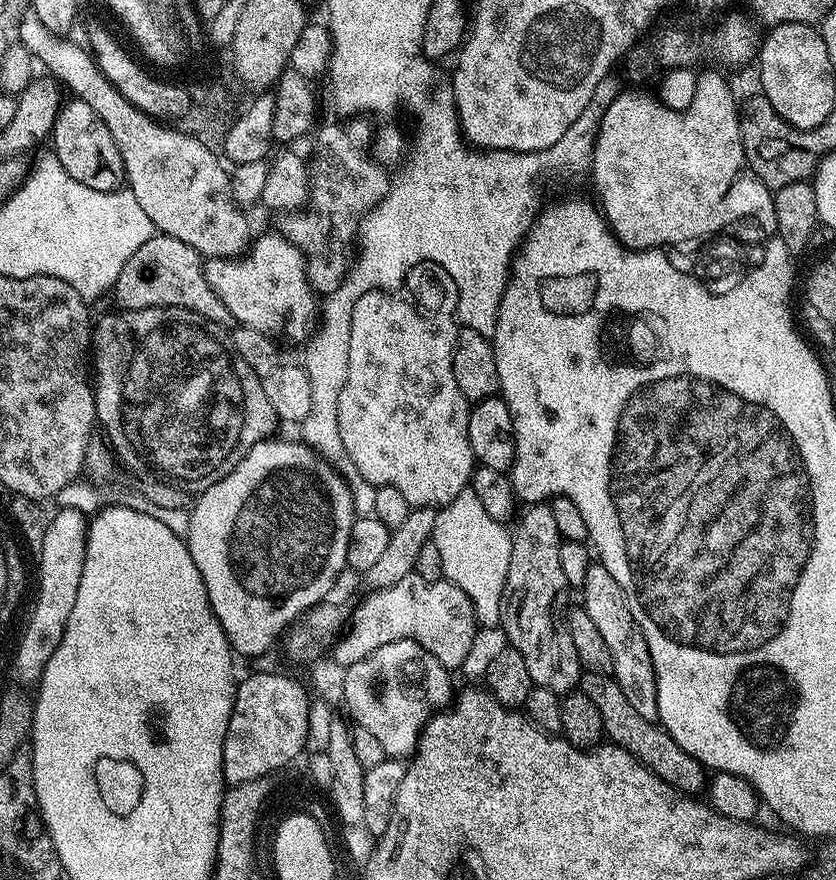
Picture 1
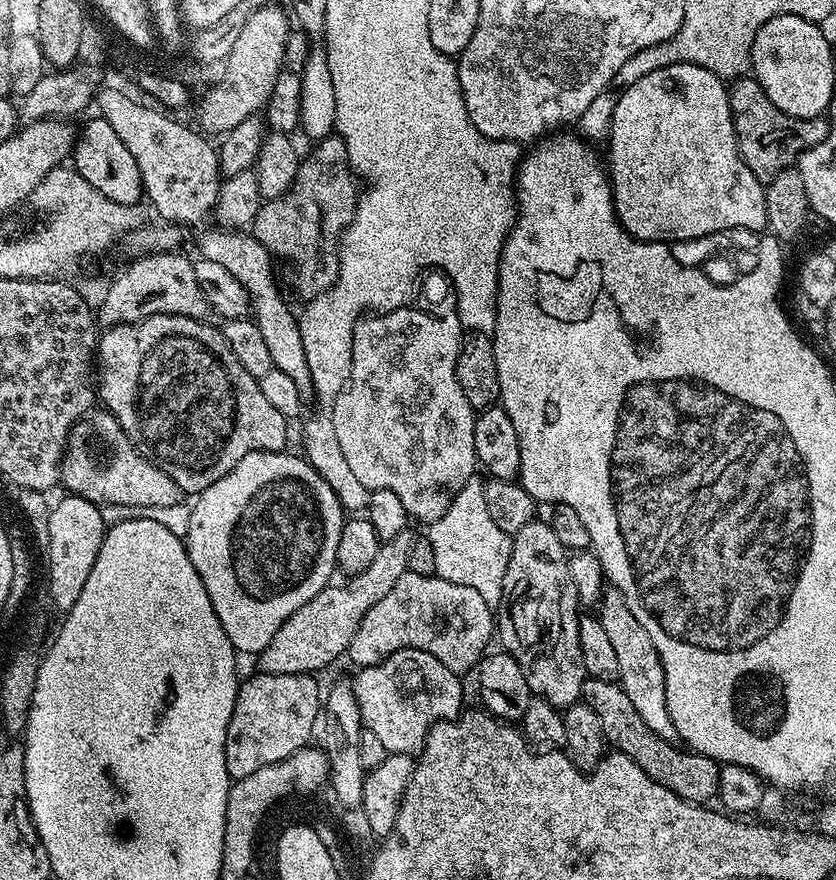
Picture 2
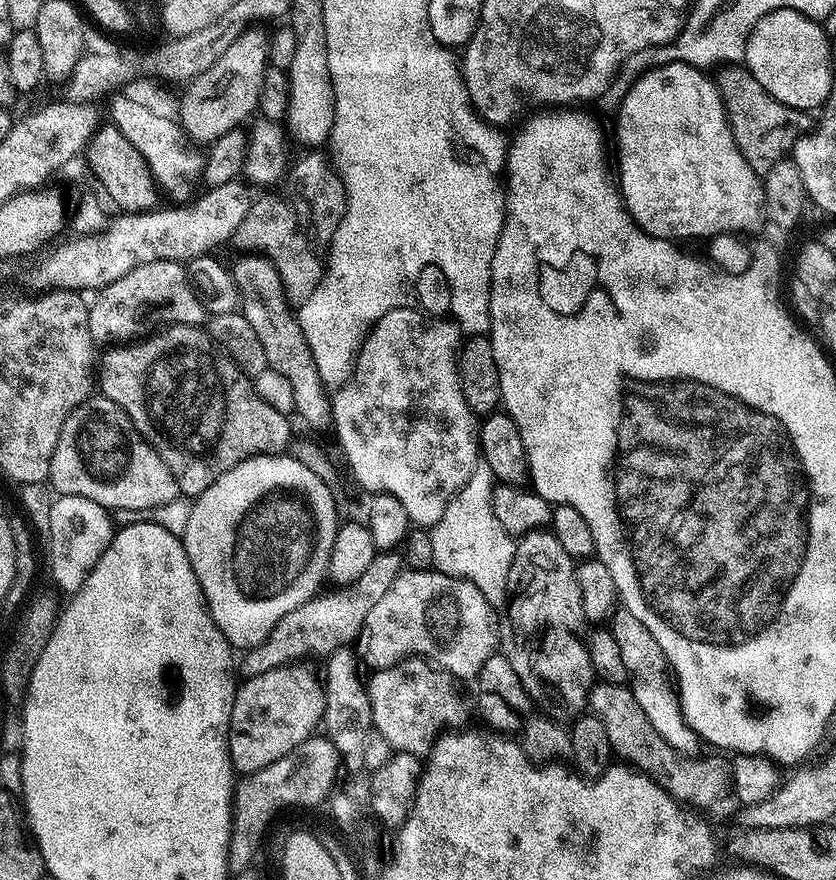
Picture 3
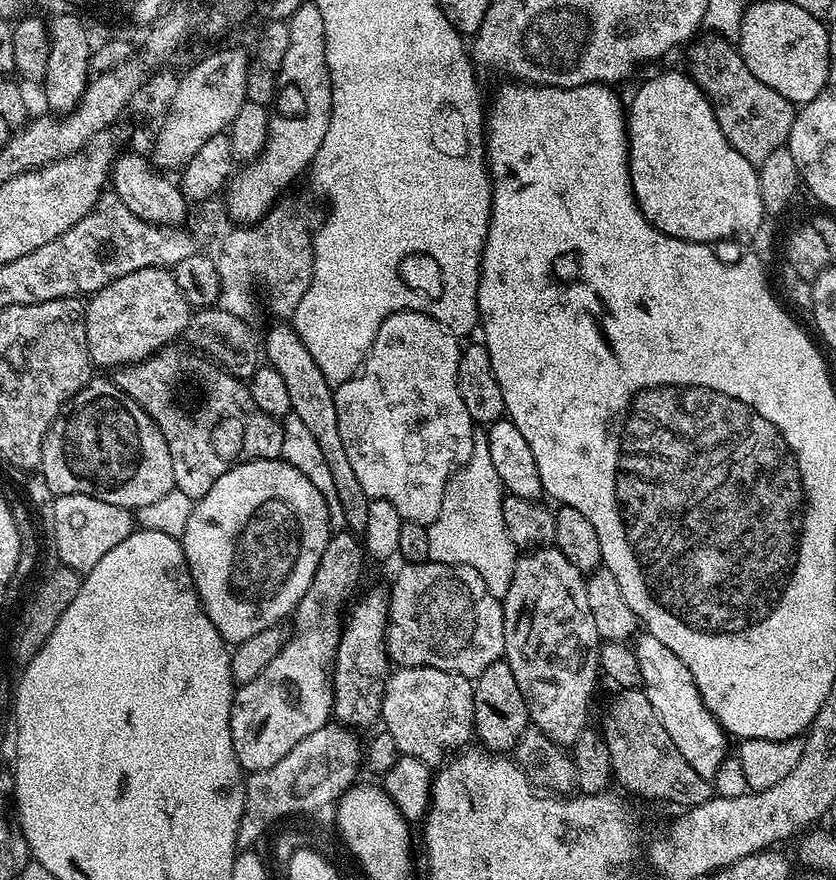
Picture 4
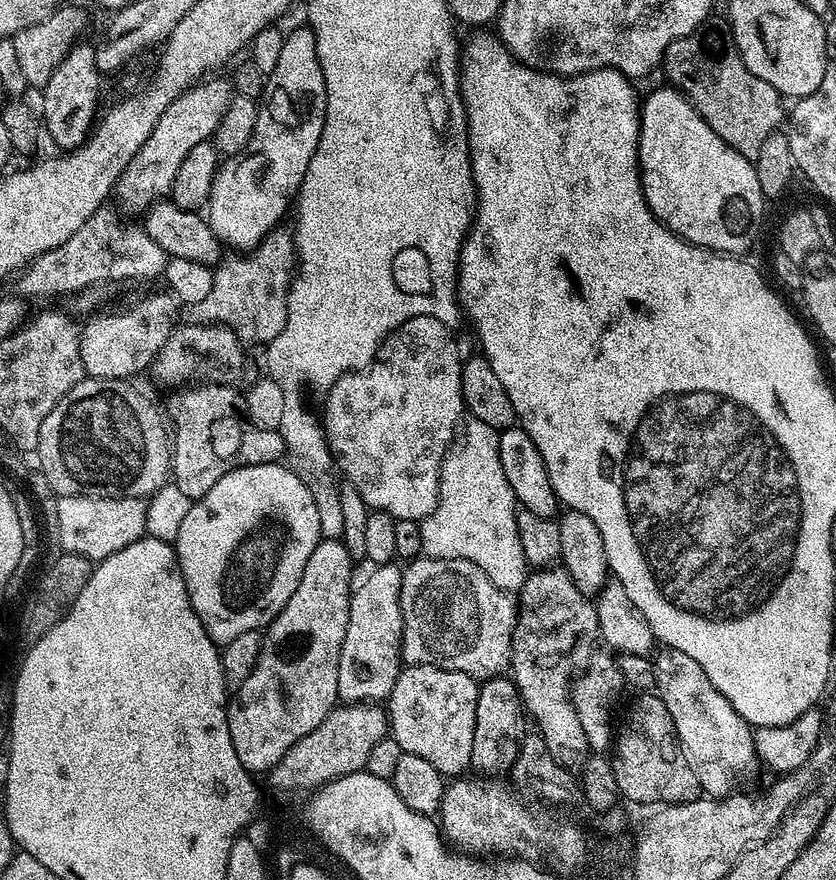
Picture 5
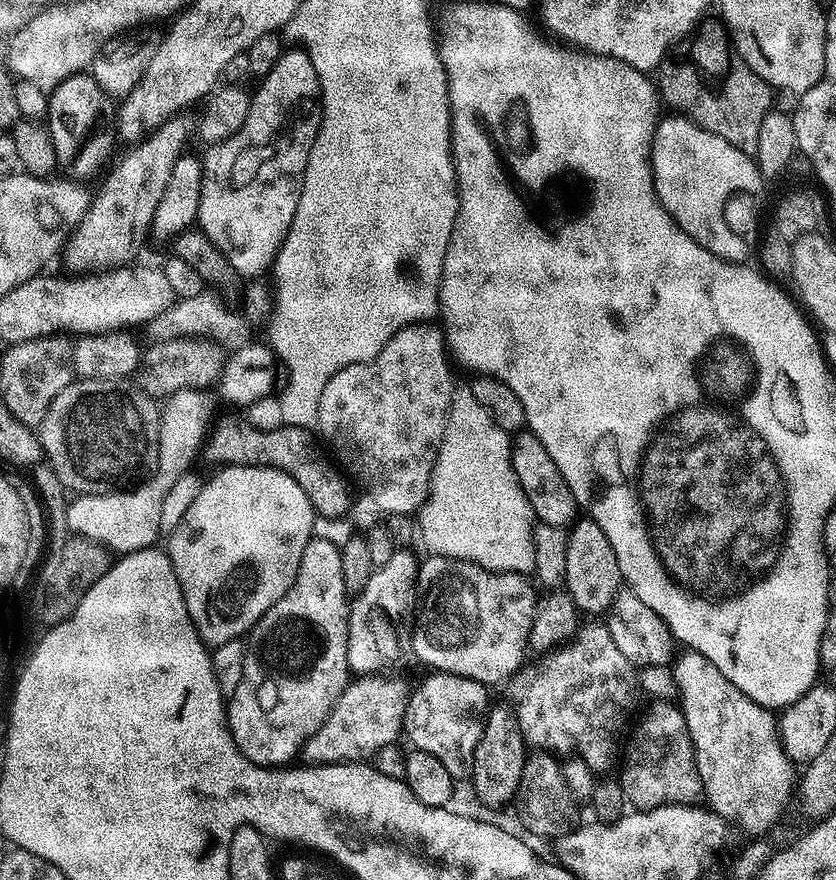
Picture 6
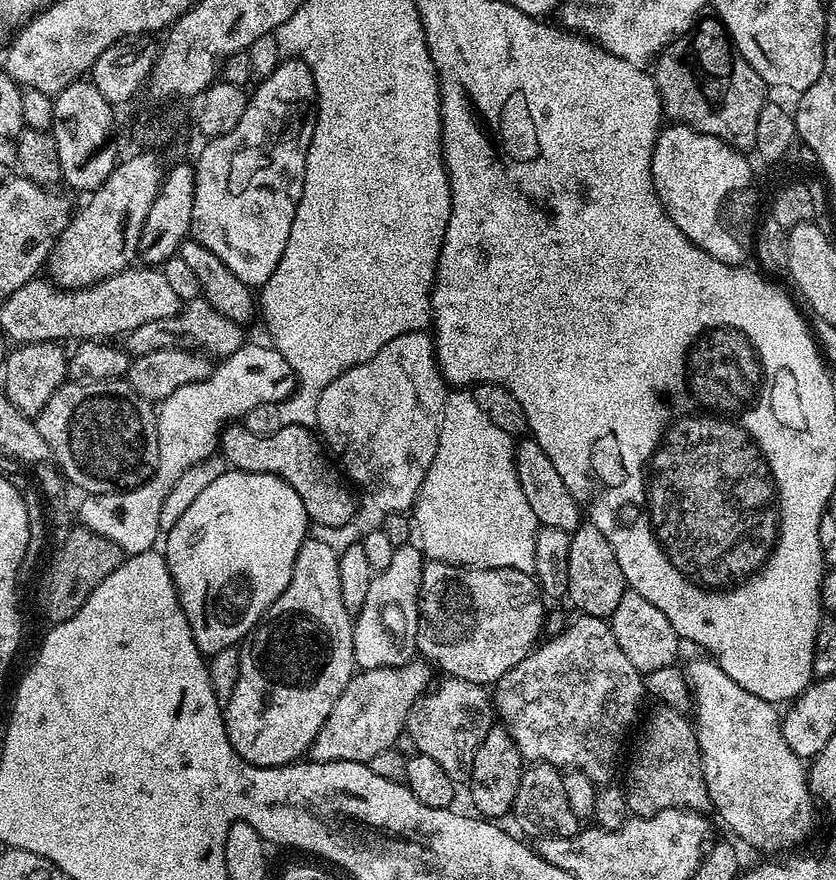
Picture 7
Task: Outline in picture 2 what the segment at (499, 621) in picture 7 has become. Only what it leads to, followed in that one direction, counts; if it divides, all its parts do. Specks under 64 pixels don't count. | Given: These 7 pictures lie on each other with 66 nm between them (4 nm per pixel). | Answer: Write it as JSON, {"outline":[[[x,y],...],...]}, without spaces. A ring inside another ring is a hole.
{"outline":[[[407,571],[394,583],[394,588],[380,602],[371,606],[362,618],[357,633],[350,642],[346,656],[360,668],[368,668],[372,664],[381,664],[390,654],[403,648],[426,650],[442,662],[451,672],[457,674],[471,673],[479,665],[482,657],[489,651],[488,643],[494,640],[494,610],[478,595],[478,590],[470,590],[470,586],[462,586],[458,582],[444,580],[440,576],[423,576]]]}

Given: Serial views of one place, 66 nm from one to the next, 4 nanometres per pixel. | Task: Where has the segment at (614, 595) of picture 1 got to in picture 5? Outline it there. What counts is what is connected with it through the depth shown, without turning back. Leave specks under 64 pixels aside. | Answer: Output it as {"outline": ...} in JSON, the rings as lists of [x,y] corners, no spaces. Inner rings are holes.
{"outline":[[[667,646],[659,650],[661,652],[657,651],[654,656],[656,665],[654,688],[674,722],[674,730],[680,740],[682,754],[686,754],[686,762],[690,762],[698,778],[701,793],[708,798],[723,798],[735,789],[732,787],[735,786],[739,776],[744,776],[747,772],[758,768],[754,729],[736,713],[734,706],[730,706],[728,699],[714,687],[710,678],[706,678],[706,670],[702,670],[702,666],[698,666],[698,662],[690,658],[690,654],[682,654],[682,650],[674,650]]]}

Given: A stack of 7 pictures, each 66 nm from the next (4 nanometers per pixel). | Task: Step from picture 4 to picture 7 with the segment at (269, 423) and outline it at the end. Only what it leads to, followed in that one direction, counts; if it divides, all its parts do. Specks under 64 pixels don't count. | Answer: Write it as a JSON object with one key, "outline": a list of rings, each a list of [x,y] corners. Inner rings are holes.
{"outline":[[[232,422],[221,432],[218,445],[219,455],[223,456],[225,465],[231,466],[235,471],[265,472],[285,480],[298,494],[298,498],[302,498],[302,504],[306,506],[306,514],[312,524],[343,528],[353,523],[356,500],[352,497],[353,489],[346,483],[341,469],[329,459],[326,452],[324,457],[323,451],[325,449],[317,433],[300,424],[285,424],[274,434],[259,436],[250,434],[250,430],[246,430],[243,423]]]}

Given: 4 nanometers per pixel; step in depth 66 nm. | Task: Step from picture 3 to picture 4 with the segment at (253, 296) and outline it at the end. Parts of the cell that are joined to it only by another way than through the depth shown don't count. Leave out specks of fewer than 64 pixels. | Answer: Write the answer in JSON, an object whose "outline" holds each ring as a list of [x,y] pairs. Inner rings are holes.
{"outline":[[[276,322],[273,325],[273,328],[262,336],[263,355],[270,367],[278,370],[278,374],[282,374],[282,379],[286,382],[292,407],[291,415],[297,416],[310,429],[310,434],[314,434],[318,447],[326,457],[326,466],[334,477],[334,487],[342,502],[344,528],[353,534],[363,534],[370,511],[369,498],[366,490],[362,490],[362,485],[350,466],[350,458],[346,458],[346,446],[342,446],[342,434],[338,434],[338,410],[333,385],[326,382],[322,370],[318,370],[318,362],[310,358],[310,352],[306,350],[306,346],[302,346],[302,340],[298,338],[296,329],[291,323]]]}

